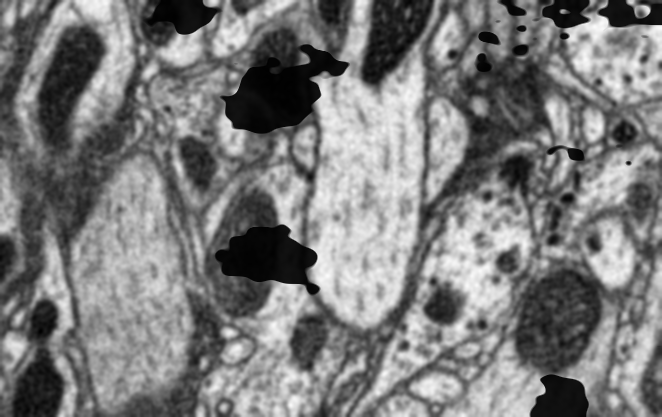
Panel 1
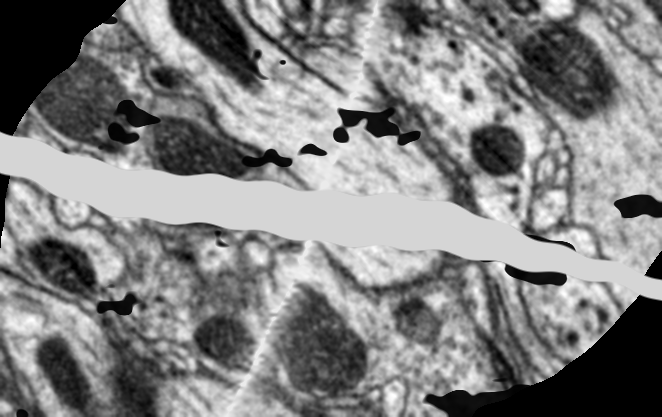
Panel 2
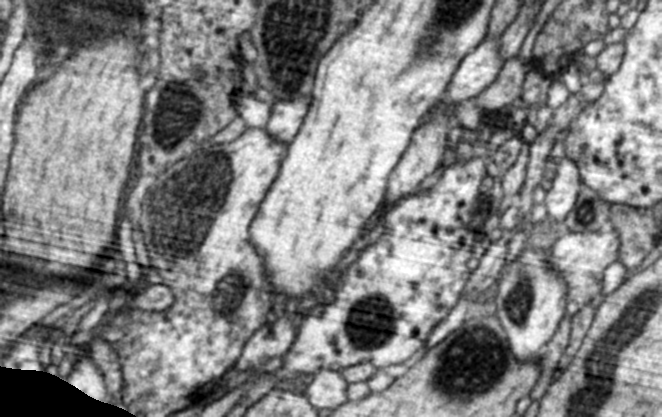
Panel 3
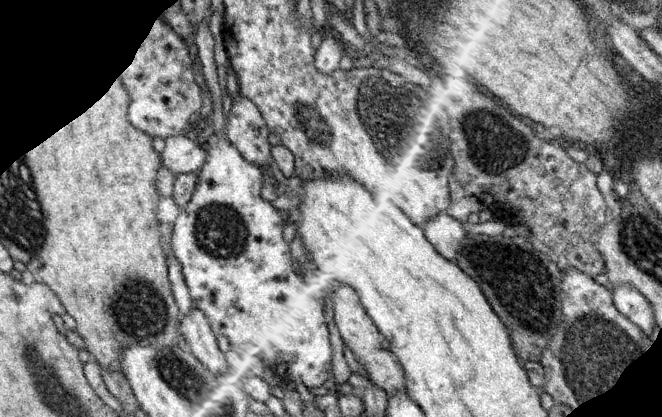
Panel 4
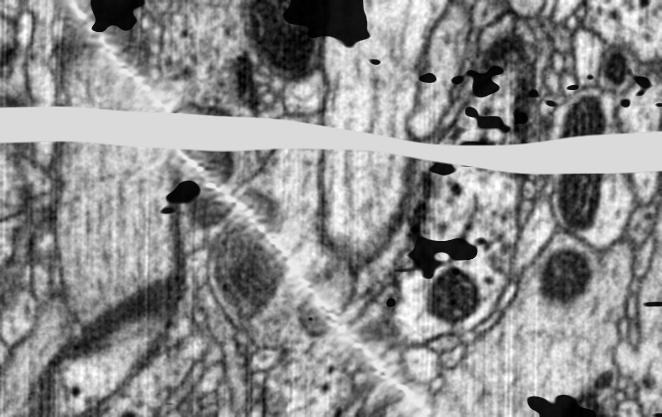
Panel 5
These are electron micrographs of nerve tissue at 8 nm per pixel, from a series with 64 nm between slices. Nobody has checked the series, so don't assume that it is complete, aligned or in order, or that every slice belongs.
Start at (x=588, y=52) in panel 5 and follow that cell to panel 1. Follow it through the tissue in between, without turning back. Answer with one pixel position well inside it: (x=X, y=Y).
(x=594, y=123)

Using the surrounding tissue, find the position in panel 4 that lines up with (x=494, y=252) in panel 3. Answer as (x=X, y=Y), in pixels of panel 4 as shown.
(x=225, y=370)

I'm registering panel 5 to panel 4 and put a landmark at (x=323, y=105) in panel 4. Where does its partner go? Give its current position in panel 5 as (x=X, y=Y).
(x=294, y=328)

